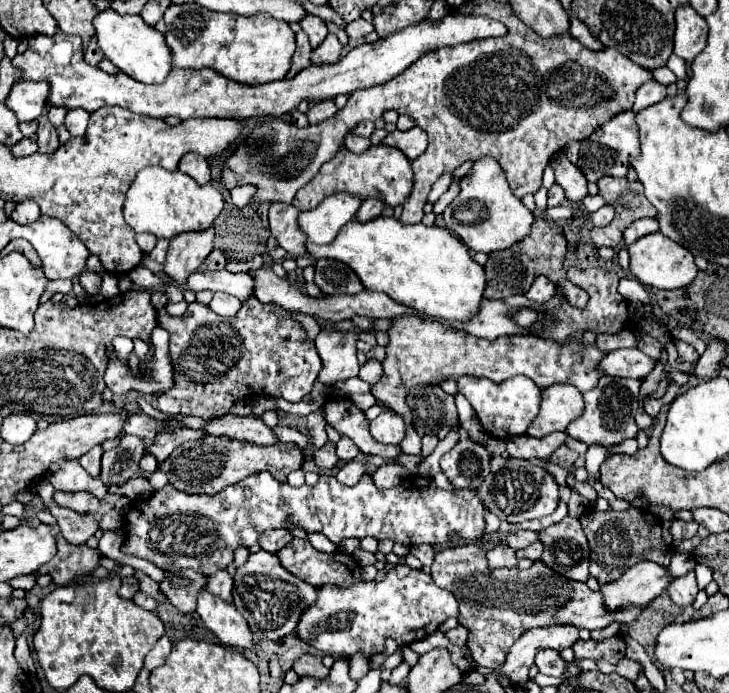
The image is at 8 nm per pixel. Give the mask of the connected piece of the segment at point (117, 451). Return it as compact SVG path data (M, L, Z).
M128 434L126 438L122 438L120 446L104 452L100 480L106 486L126 484L138 472L138 462L142 454L144 454L142 440Z

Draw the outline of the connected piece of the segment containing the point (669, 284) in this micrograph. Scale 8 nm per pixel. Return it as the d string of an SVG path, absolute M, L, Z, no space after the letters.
M660 232L642 236L640 240L636 240L634 244L628 246L630 252L630 272L636 280L640 280L644 286L656 288L656 290L674 290L674 288L684 288L688 286L696 274L698 274L698 266L694 262L694 256L684 250L684 246L672 242L670 238L666 238Z

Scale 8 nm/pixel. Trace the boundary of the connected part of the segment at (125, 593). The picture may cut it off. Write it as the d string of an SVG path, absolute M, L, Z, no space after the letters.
M136 576L122 578L122 588L120 588L120 596L122 596L122 598L132 598L132 594L136 594L138 590L140 590L140 586L138 586Z

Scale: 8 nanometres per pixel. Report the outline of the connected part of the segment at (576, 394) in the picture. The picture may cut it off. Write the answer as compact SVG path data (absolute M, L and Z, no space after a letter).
M556 384L542 390L540 414L528 428L530 436L542 438L556 430L566 430L570 422L574 422L584 412L584 398L576 386Z

